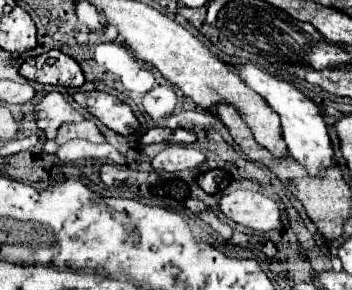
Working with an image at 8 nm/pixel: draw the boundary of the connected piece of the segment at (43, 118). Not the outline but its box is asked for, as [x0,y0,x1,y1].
[36,91,84,139]

